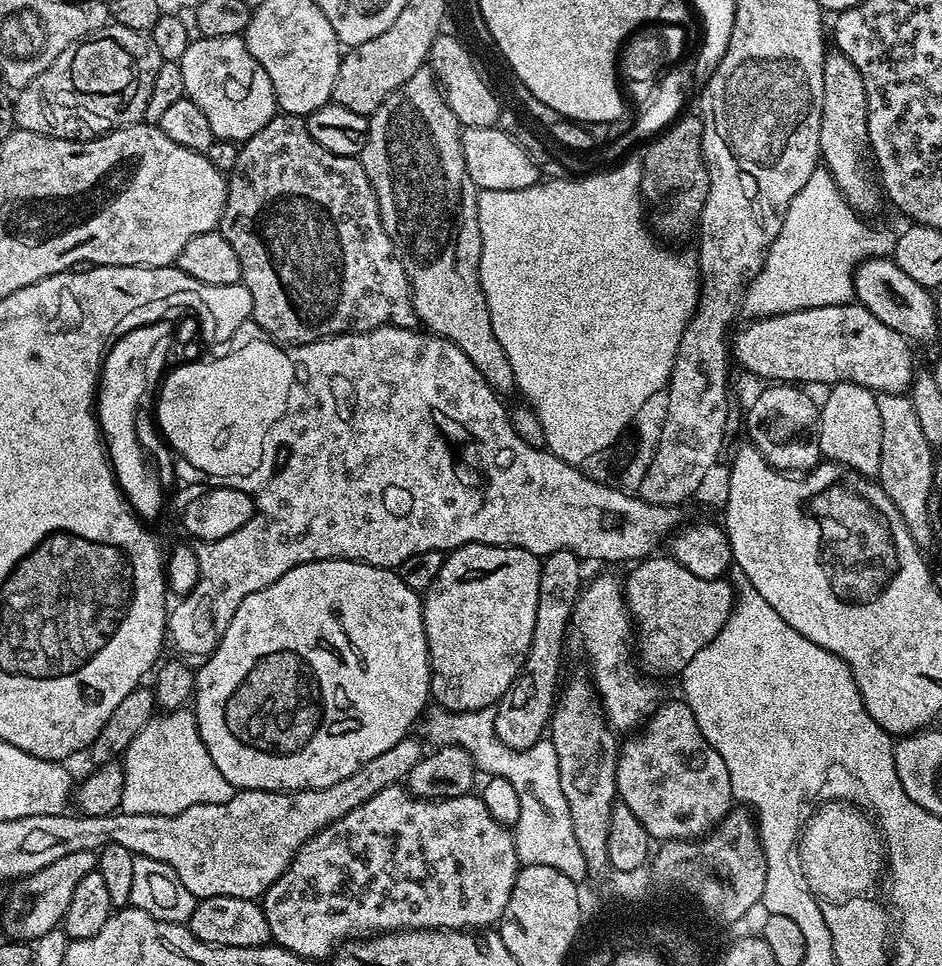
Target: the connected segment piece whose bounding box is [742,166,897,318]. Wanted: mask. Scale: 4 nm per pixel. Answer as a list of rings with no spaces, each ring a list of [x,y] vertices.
[[[818,166],[806,186],[794,194],[778,238],[768,247],[762,270],[744,293],[743,311],[752,318],[794,310],[849,303],[856,291],[855,274],[865,260],[888,258],[897,233],[875,232],[848,204],[828,169]]]

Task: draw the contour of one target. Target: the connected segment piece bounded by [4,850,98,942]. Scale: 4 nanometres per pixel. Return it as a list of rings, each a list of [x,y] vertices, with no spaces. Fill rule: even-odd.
[[[80,850],[78,853],[66,854],[45,869],[17,879],[14,884],[16,889],[4,912],[4,928],[12,935],[9,937],[20,942],[35,942],[47,932],[53,931],[63,921],[70,906],[70,898],[74,898],[74,890],[78,890],[78,882],[82,882],[86,874],[97,871],[97,868],[97,853]]]

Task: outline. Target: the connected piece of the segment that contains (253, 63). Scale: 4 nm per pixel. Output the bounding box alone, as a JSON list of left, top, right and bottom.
[179,36,278,140]

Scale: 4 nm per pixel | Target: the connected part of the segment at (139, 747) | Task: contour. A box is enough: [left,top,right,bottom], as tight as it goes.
[119,707,234,815]

